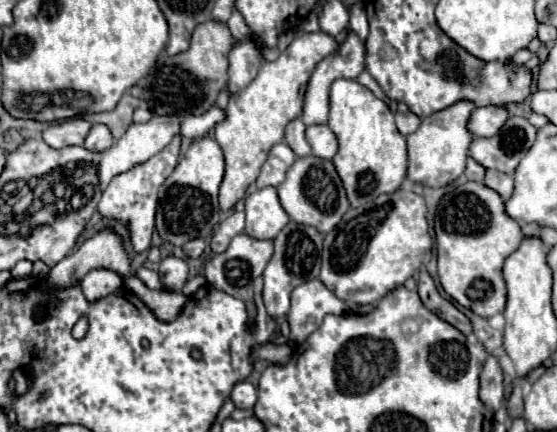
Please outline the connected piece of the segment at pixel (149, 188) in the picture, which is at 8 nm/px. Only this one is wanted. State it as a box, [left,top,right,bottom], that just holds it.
[98,147,180,251]

